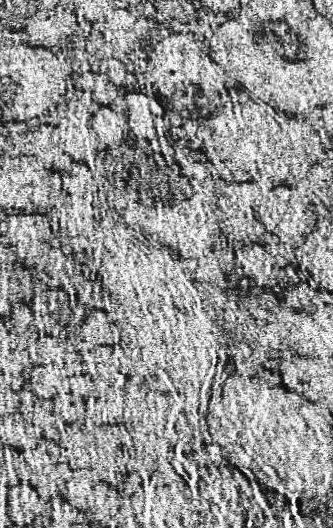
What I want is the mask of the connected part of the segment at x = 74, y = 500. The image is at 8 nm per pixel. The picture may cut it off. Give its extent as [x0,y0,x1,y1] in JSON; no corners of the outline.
[63,468,93,512]

